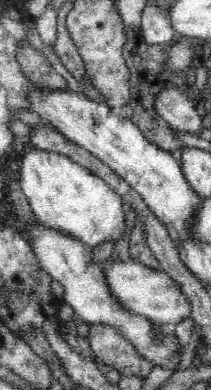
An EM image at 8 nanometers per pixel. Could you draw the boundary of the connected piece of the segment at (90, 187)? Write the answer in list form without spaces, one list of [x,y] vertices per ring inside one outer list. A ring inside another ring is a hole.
[[[26,150],[22,159],[20,186],[35,214],[35,218],[44,226],[48,229],[55,229],[55,232],[62,232],[63,236],[70,236],[71,240],[78,240],[88,249],[96,248],[102,242],[122,240],[122,234],[126,230],[124,202],[122,202],[121,195],[102,178],[72,162],[69,156],[54,151]]]

